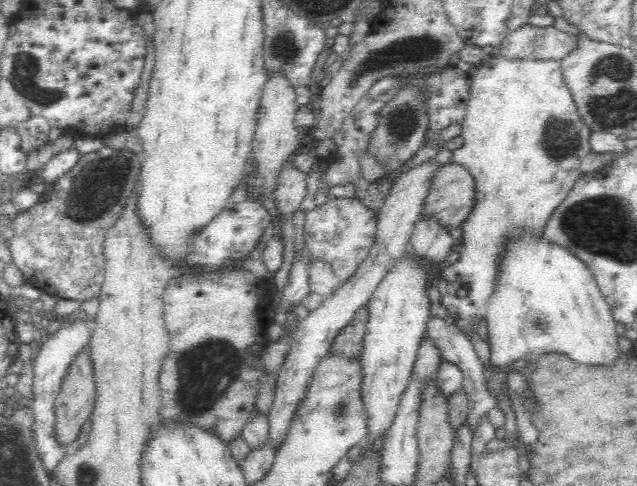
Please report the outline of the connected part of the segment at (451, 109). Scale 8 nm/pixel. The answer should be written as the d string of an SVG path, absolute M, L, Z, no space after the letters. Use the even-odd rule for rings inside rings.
M453 66L445 68L442 73L430 76L426 88L430 99L430 128L426 134L426 141L432 129L461 124L469 97L468 82L468 75Z

